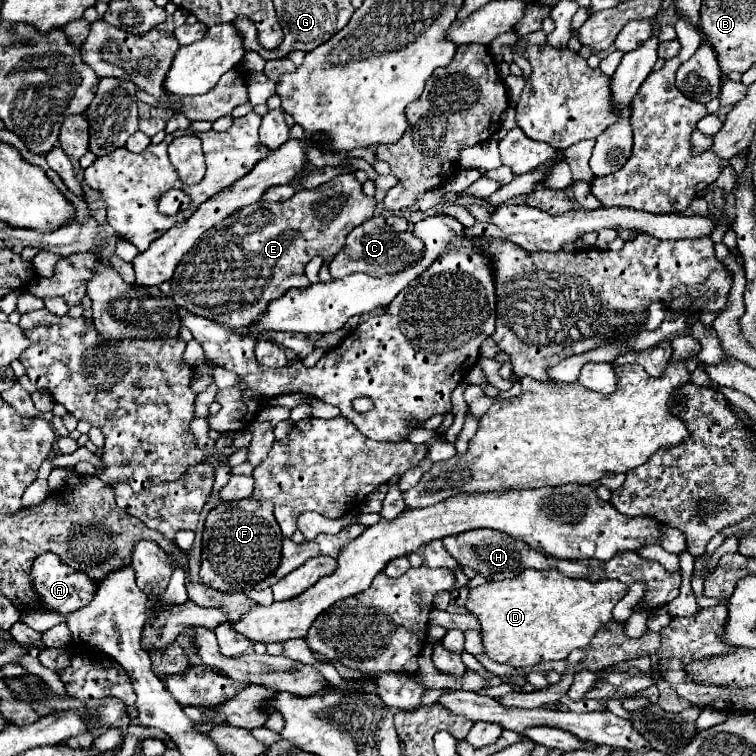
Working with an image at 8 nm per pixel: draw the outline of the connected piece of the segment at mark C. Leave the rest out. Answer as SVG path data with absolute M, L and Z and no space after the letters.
M373 216L359 224L349 236L339 254L329 262L329 272L333 278L343 278L353 272L365 272L371 276L383 276L391 272L399 272L419 260L423 250L423 242L415 238L411 232L395 232L385 224L383 216Z

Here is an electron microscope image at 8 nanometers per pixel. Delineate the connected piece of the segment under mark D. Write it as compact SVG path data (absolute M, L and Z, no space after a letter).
M521 570L513 578L493 580L491 584L483 584L471 588L467 598L467 608L477 614L481 622L481 636L485 652L491 660L509 664L513 668L525 668L539 664L543 660L565 660L569 652L583 648L591 642L595 632L605 626L613 618L613 606L627 594L627 588L617 580L601 580L591 582L583 578L569 578L559 572L539 572L539 570Z

